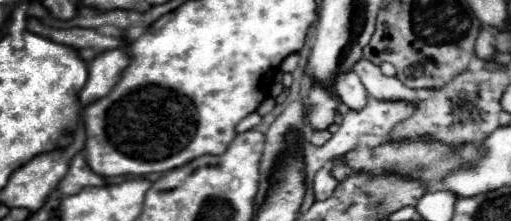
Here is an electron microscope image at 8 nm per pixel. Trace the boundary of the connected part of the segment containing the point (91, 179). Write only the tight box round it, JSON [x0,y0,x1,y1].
[57,152,105,196]

